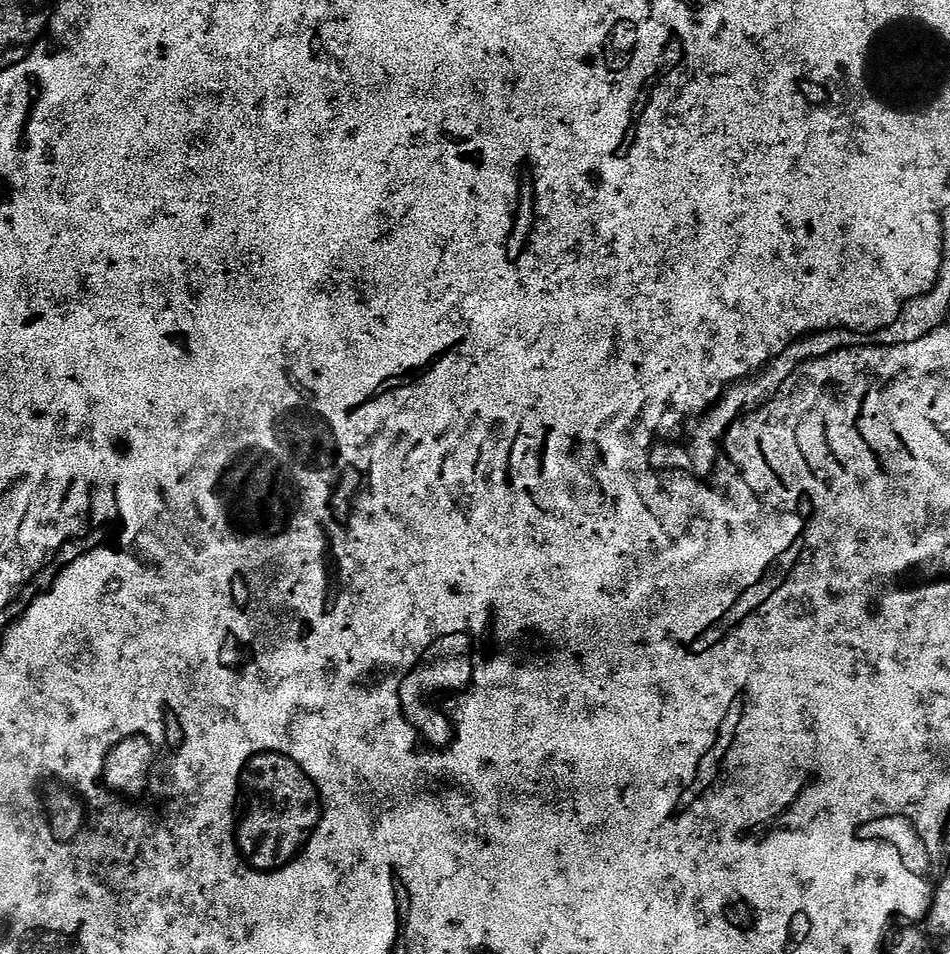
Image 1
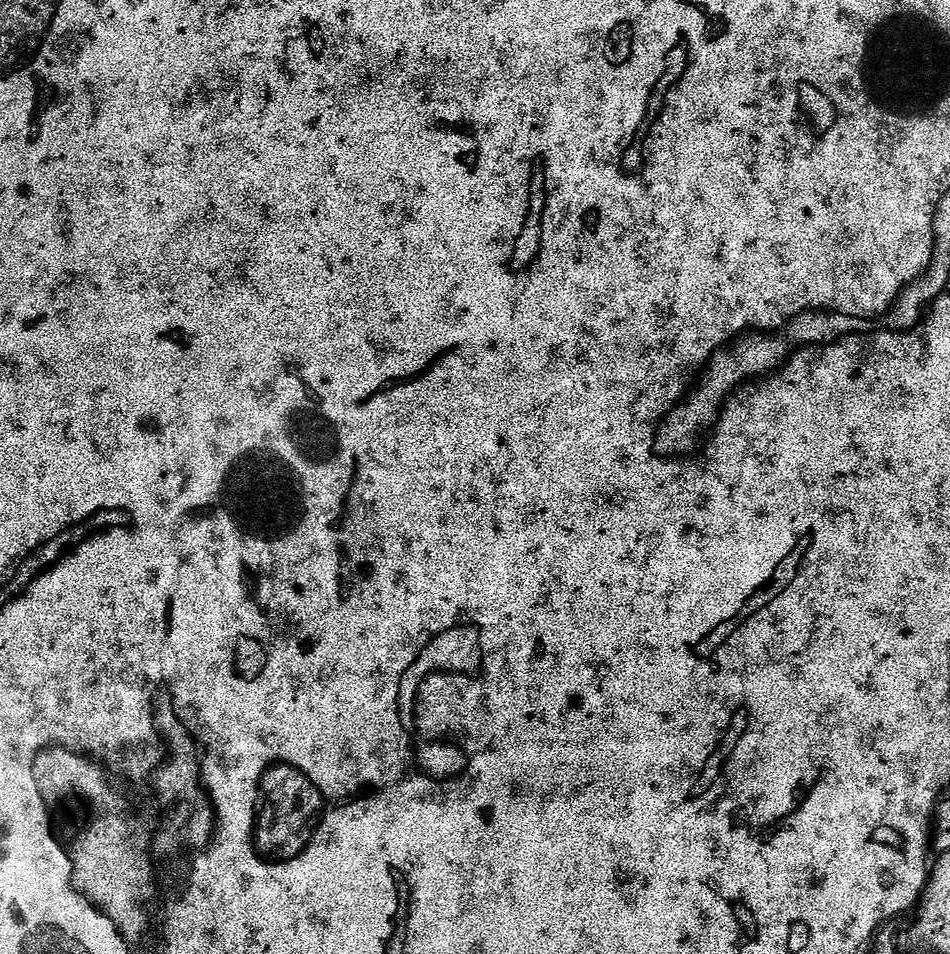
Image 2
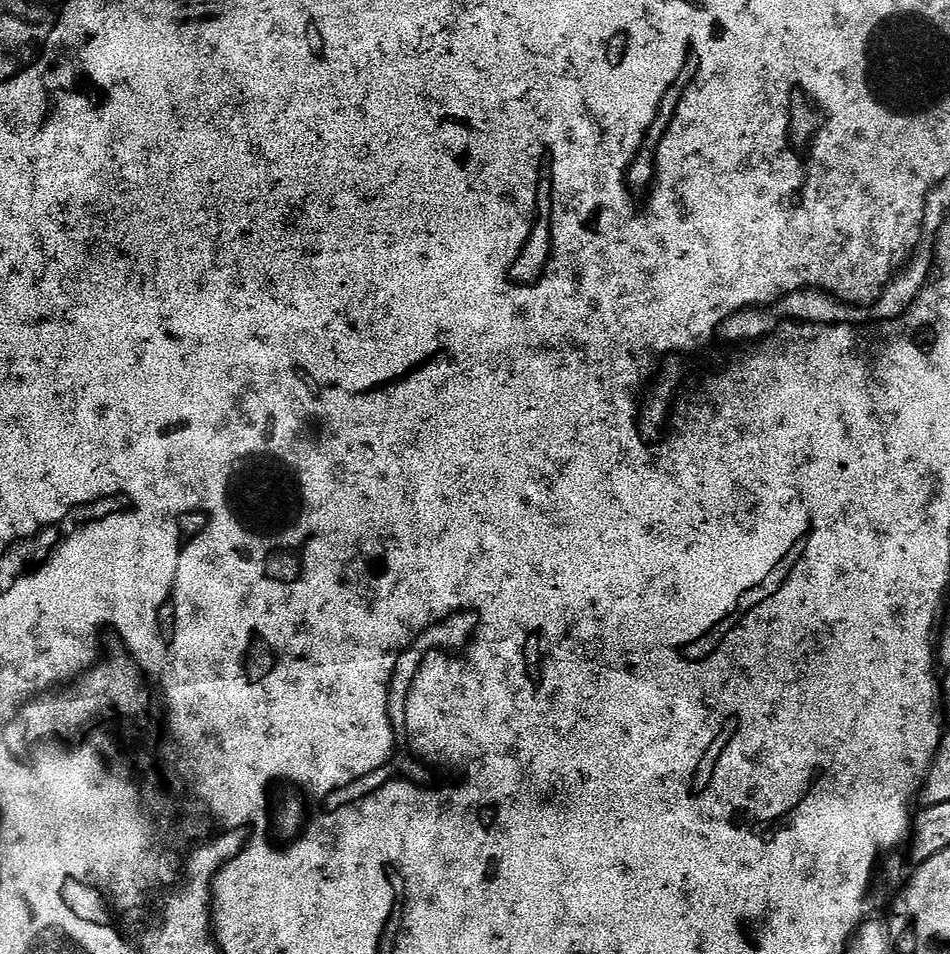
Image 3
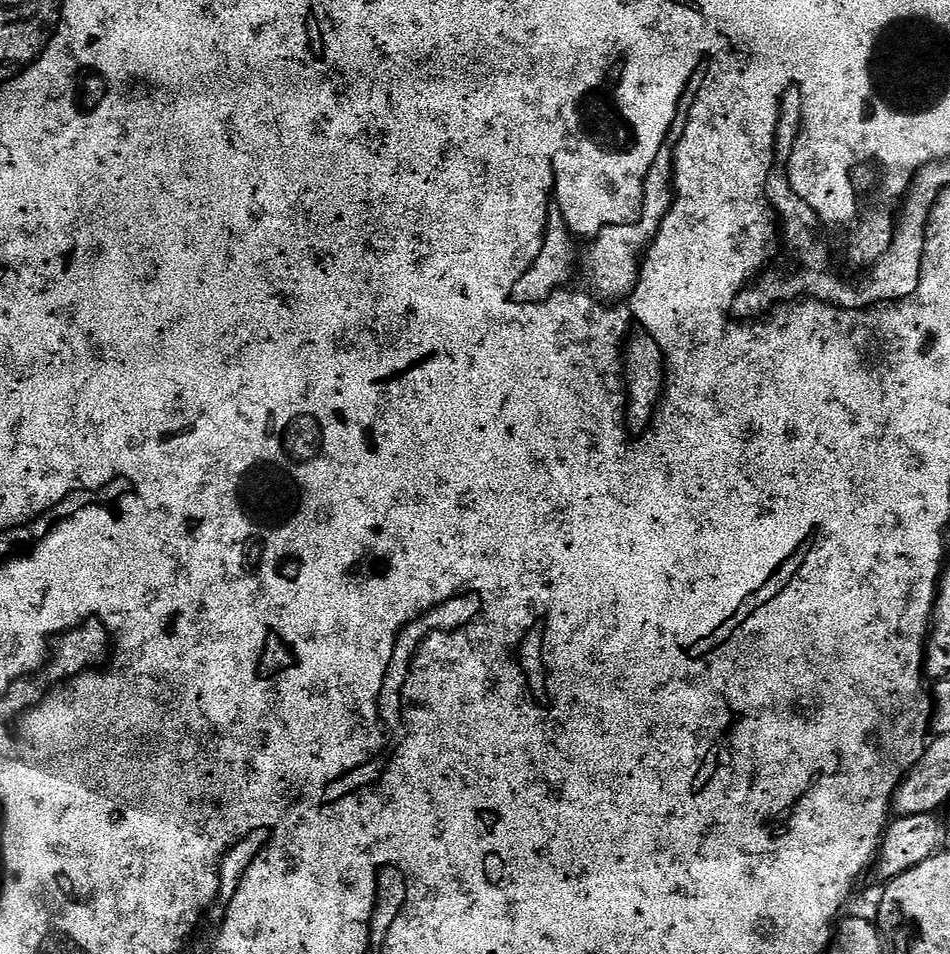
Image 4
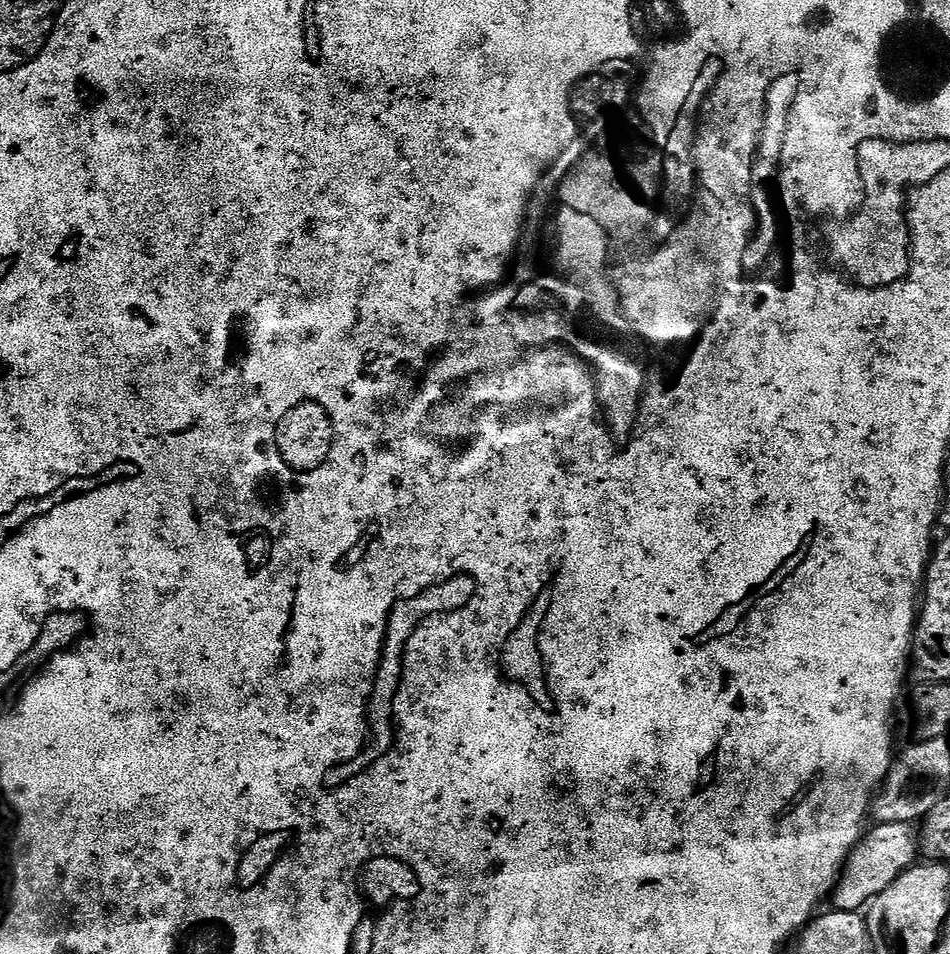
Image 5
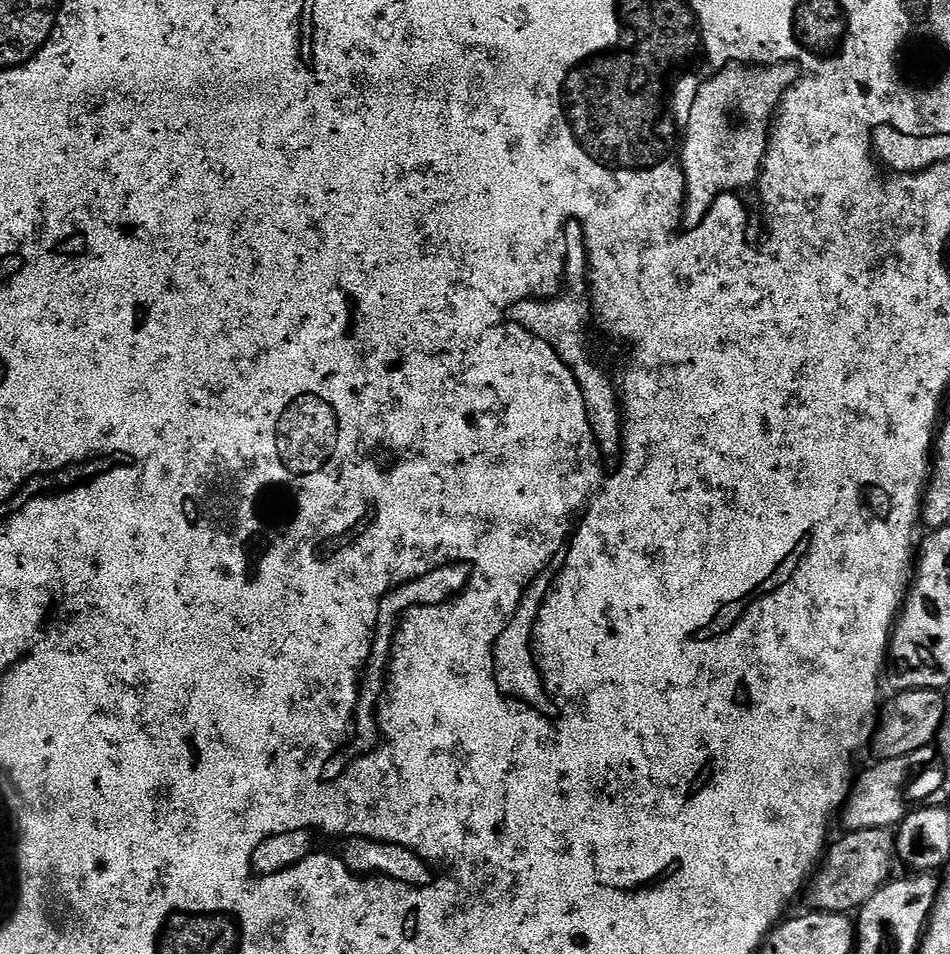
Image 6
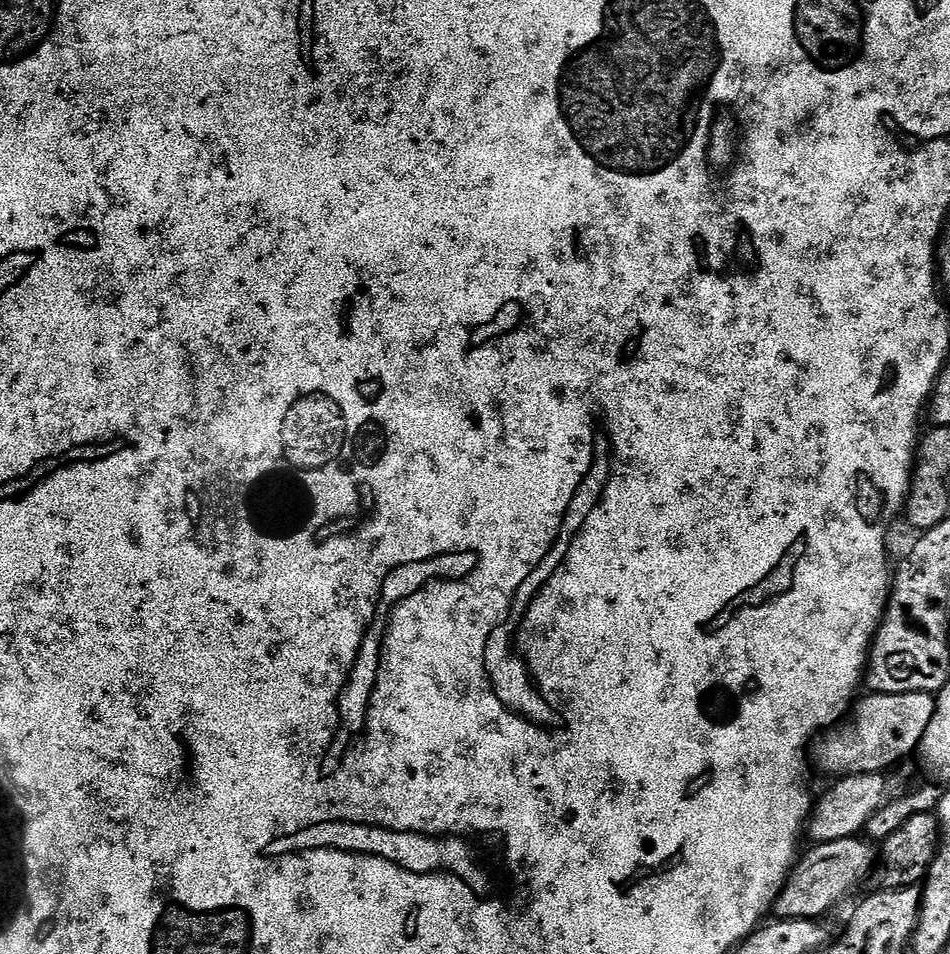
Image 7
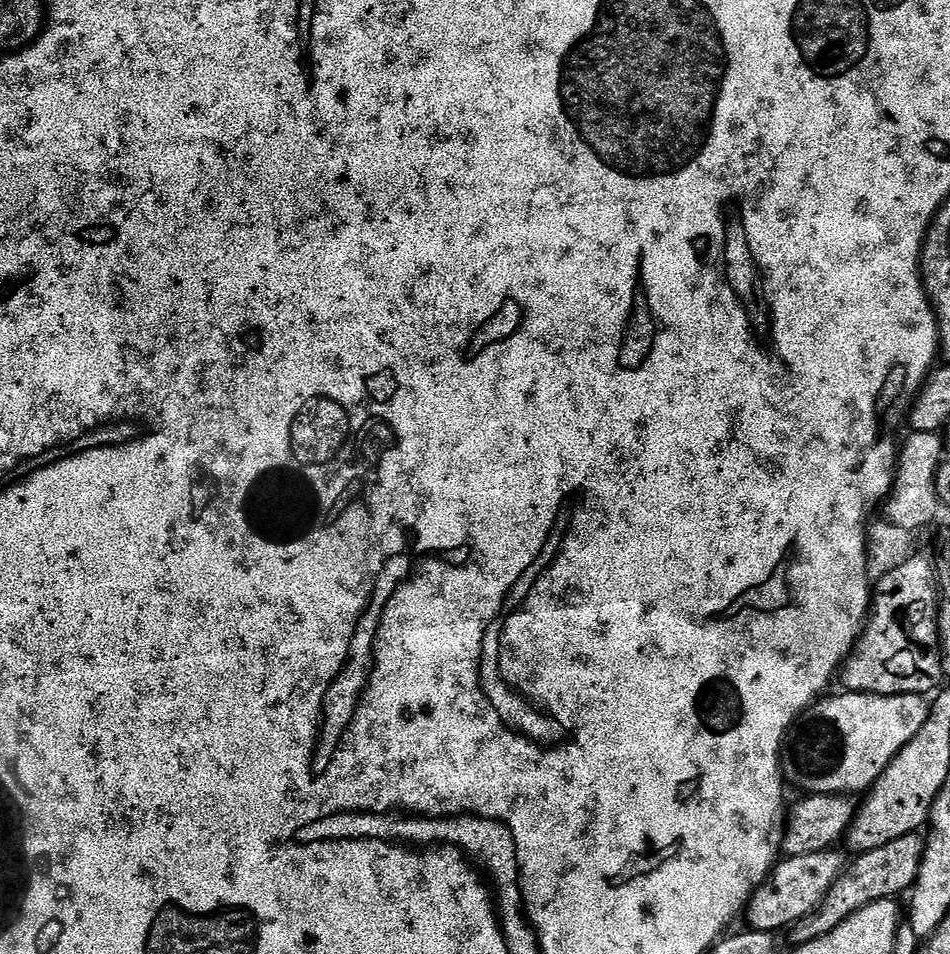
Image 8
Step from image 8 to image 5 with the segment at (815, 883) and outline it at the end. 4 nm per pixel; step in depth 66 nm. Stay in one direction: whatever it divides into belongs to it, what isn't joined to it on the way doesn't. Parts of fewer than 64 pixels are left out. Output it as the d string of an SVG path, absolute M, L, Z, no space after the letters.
M888 822L869 827L844 863L844 870L832 889L831 907L837 912L860 912L867 909L878 898L878 894L886 890L886 886L893 884L917 860L918 832L913 825Z

